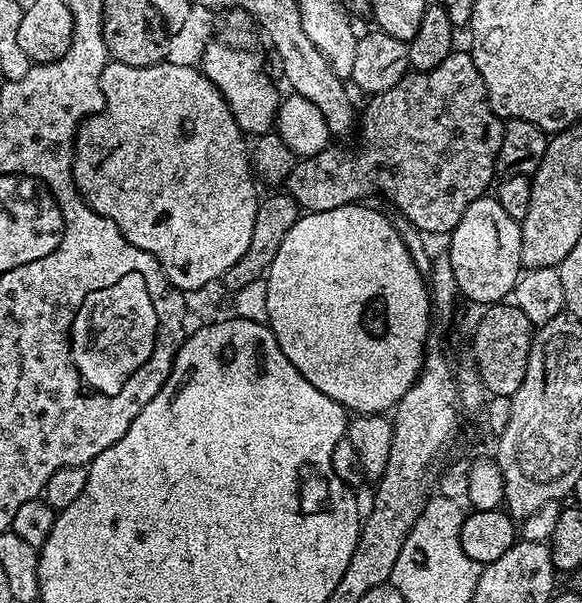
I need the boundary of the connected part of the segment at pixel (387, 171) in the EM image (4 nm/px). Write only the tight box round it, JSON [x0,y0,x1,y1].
[286,50,504,234]

